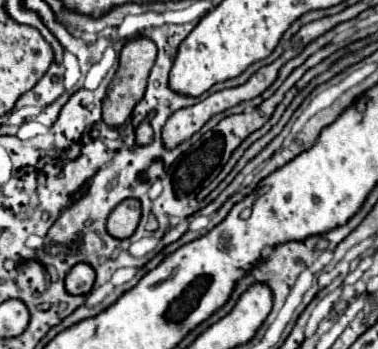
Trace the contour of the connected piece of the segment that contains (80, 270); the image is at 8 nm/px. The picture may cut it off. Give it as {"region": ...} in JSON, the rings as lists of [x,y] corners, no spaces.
{"region":[[[80,262],[66,274],[66,290],[70,294],[88,294],[94,280],[96,280],[94,268],[86,266],[86,262]]]}

